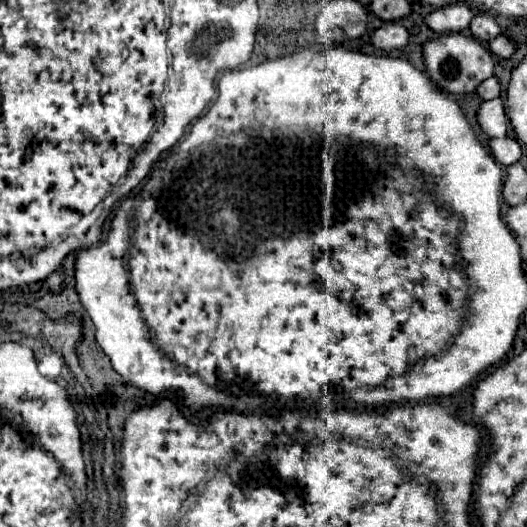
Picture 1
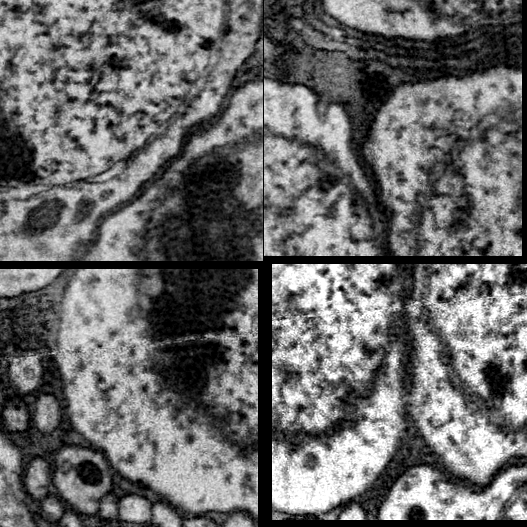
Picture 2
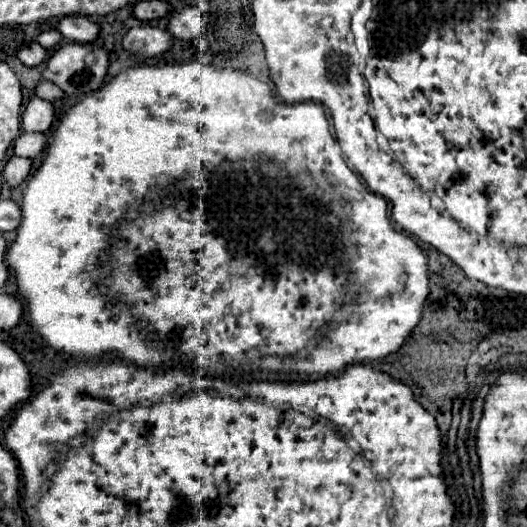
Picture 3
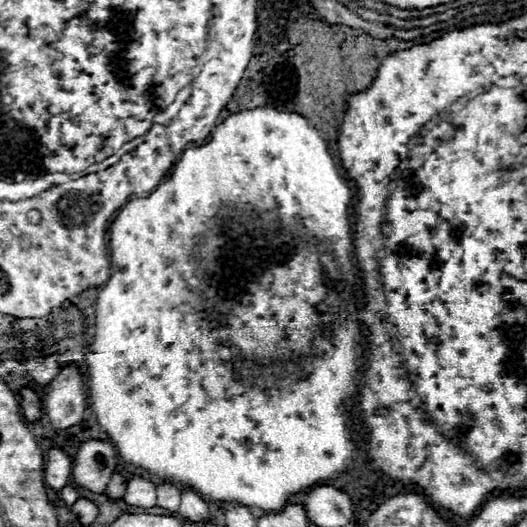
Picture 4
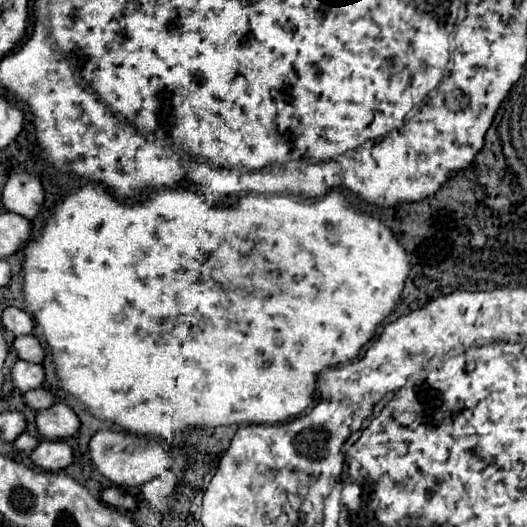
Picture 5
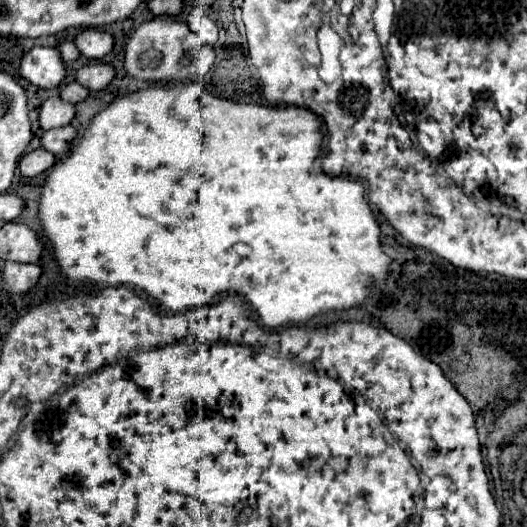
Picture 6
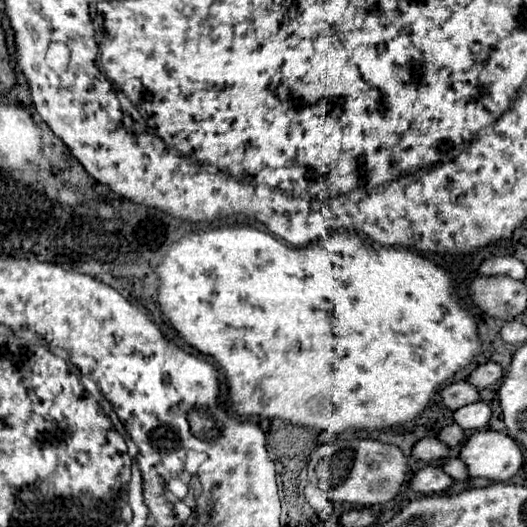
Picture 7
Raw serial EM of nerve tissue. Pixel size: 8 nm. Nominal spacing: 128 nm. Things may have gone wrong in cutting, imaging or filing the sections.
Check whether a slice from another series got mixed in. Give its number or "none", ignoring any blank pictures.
none

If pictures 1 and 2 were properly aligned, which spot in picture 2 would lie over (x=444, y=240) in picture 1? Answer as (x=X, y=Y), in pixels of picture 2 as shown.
(x=253, y=451)

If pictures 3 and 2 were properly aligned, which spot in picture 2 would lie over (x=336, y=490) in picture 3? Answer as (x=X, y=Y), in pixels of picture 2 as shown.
(x=475, y=160)

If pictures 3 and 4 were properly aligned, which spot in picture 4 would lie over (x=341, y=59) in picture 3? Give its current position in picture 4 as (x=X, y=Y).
(x=51, y=212)

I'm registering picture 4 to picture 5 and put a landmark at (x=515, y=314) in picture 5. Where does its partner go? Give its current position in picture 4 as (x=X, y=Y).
(x=227, y=9)

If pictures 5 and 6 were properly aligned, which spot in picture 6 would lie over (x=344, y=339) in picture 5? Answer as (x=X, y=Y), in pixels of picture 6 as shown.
(x=357, y=203)

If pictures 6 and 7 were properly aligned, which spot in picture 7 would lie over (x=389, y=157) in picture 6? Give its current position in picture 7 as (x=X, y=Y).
(x=136, y=377)

